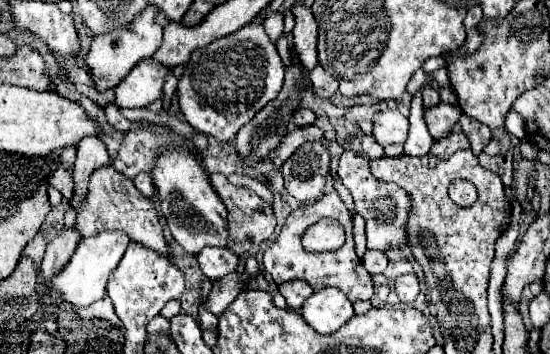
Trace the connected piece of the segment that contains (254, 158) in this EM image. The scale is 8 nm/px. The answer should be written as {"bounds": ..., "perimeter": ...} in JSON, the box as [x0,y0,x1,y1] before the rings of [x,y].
{"bounds":[236,52,304,184],"perimeter":[[[292,52],[292,60],[294,60],[294,66],[286,70],[286,80],[284,80],[284,86],[282,86],[280,94],[270,104],[266,104],[266,108],[262,108],[262,112],[258,112],[254,116],[254,120],[250,120],[250,124],[242,126],[238,130],[238,136],[236,136],[238,154],[252,166],[252,170],[256,170],[258,174],[270,178],[270,184],[274,182],[276,176],[282,180],[282,174],[272,164],[260,162],[260,158],[264,158],[270,150],[274,150],[280,144],[280,138],[288,132],[288,128],[286,128],[288,126],[288,120],[294,114],[294,110],[296,110],[296,104],[298,104],[298,98],[300,98],[300,90],[304,88],[304,76],[302,76],[302,72],[298,68],[298,56],[294,52]]]}

